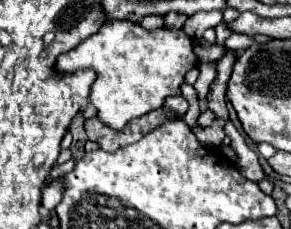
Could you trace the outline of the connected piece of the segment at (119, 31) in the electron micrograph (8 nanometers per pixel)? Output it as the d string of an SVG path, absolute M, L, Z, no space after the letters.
M115 20L103 24L99 32L91 34L71 52L61 54L55 70L59 74L73 74L83 68L97 72L89 100L97 108L97 118L103 124L121 130L129 120L161 108L167 96L181 94L179 86L185 74L197 66L191 44L191 38L183 30L157 28L147 32L137 22Z

